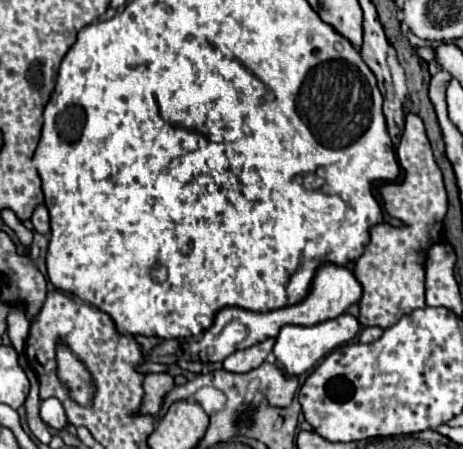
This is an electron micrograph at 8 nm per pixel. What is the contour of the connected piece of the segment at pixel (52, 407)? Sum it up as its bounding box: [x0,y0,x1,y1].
[41,398,69,430]

